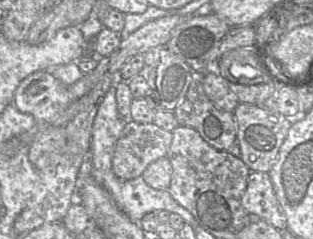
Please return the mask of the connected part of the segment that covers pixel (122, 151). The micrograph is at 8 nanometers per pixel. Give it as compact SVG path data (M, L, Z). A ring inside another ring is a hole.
M127 121L114 149L114 174L123 181L139 177L150 163L167 157L172 140L172 132L154 123Z

